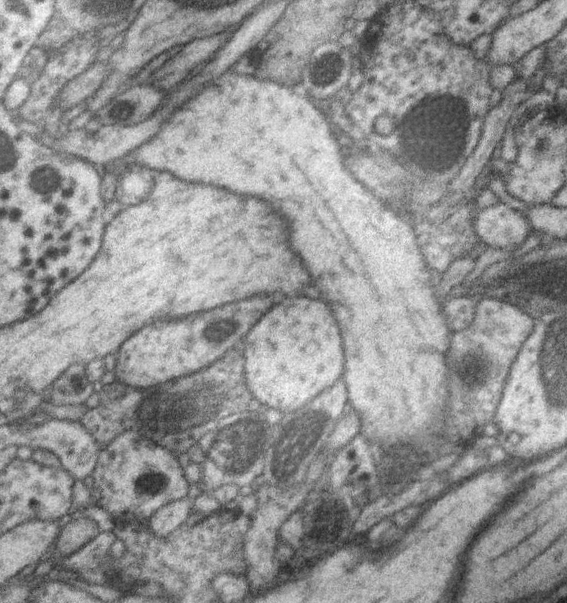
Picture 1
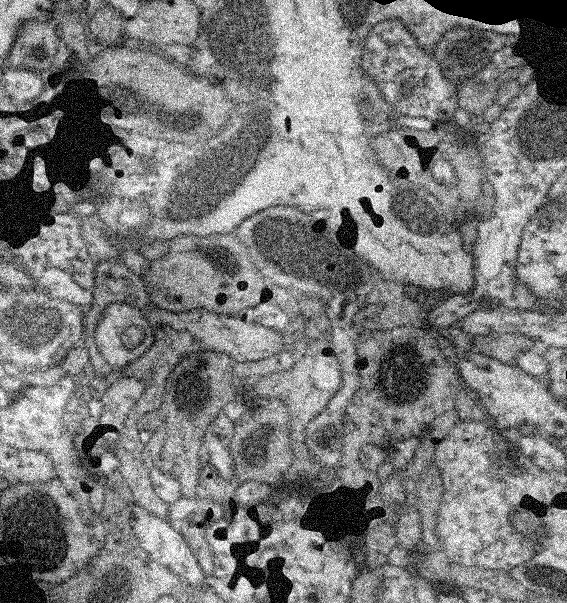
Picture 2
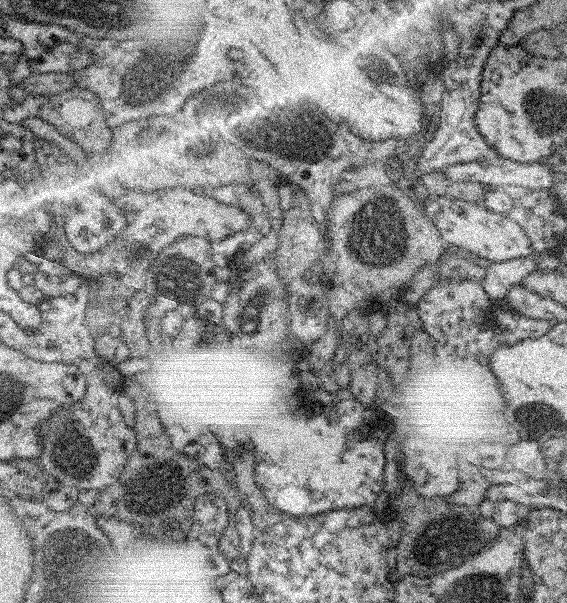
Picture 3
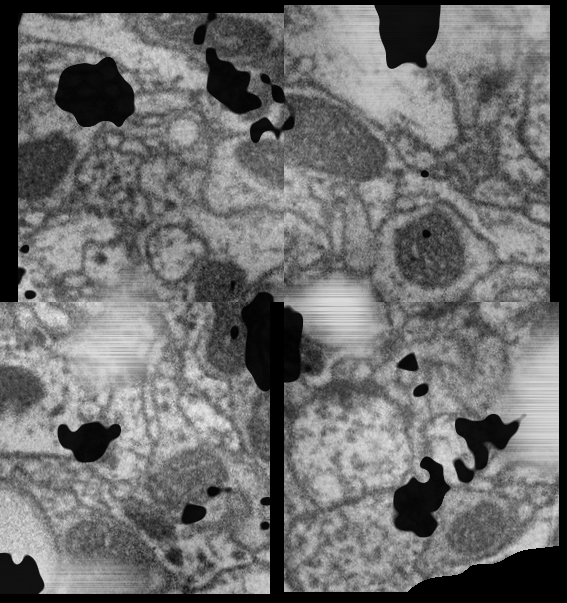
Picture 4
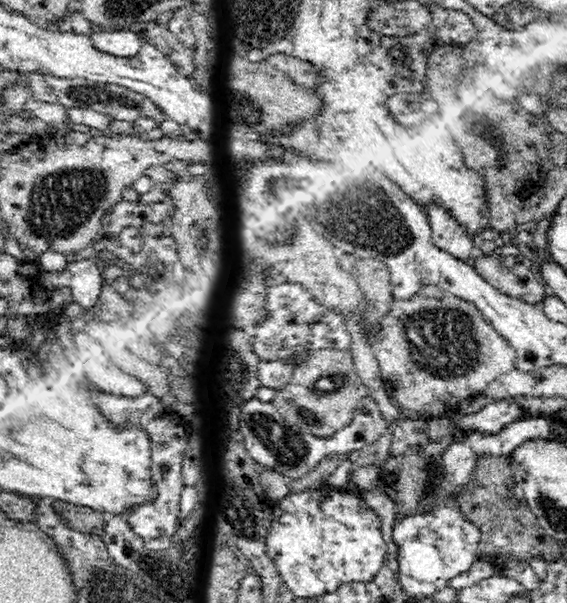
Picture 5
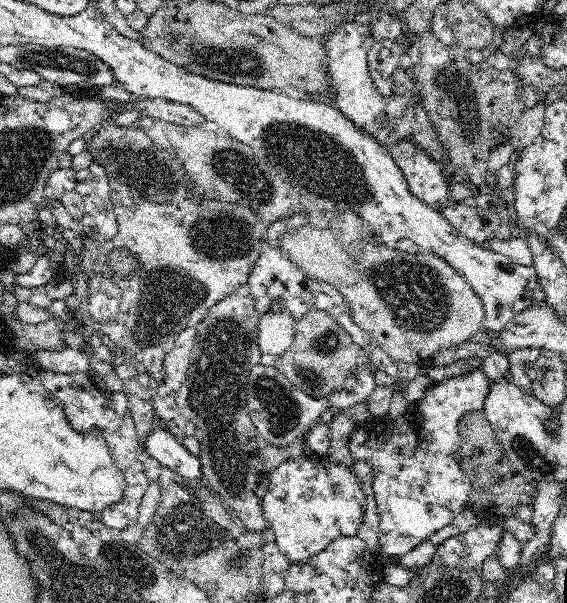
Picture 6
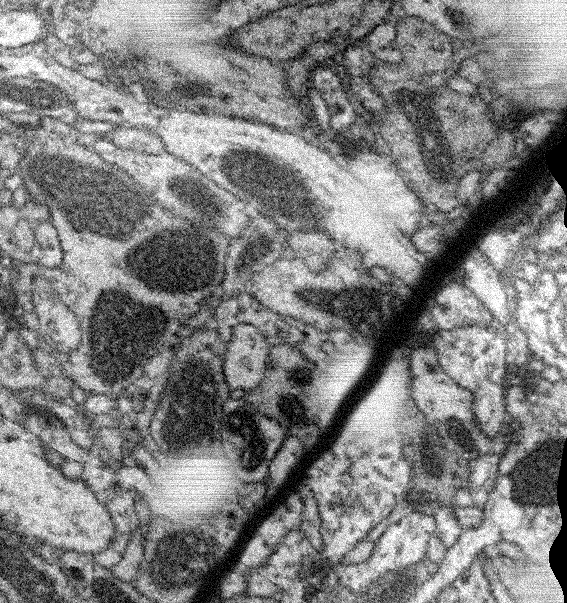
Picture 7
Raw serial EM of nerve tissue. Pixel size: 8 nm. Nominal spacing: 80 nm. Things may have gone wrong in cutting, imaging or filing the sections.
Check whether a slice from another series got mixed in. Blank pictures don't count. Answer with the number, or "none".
1

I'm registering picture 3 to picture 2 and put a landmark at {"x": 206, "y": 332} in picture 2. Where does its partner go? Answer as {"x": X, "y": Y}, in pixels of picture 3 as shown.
{"x": 182, "y": 212}

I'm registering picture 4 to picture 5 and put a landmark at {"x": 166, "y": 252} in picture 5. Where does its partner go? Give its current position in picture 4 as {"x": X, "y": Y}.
{"x": 138, "y": 204}

